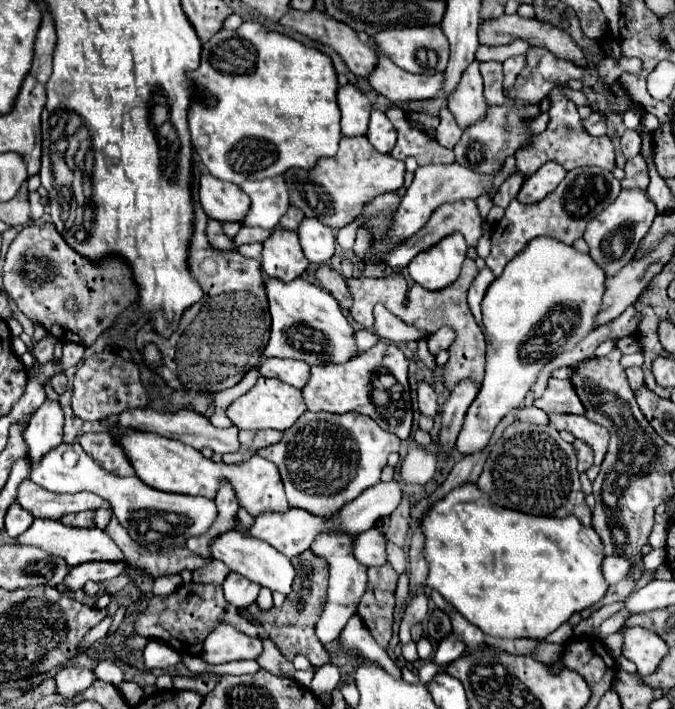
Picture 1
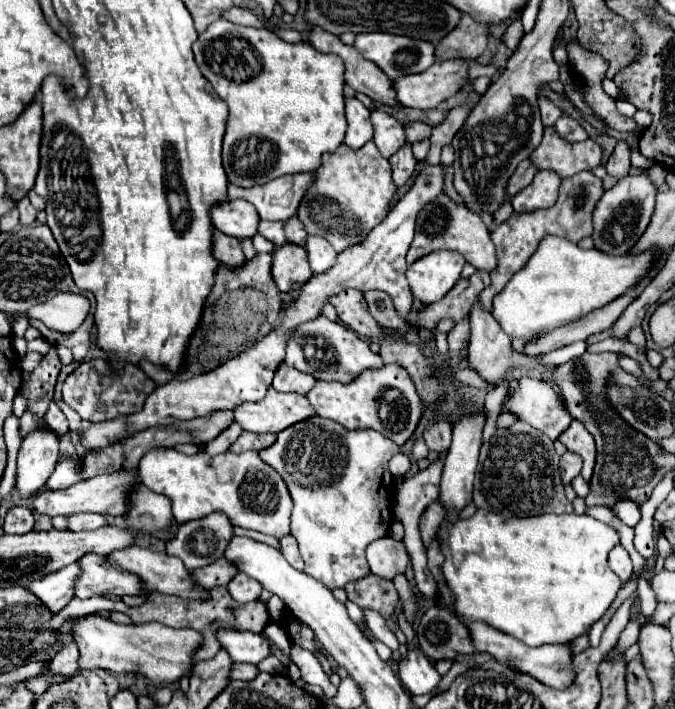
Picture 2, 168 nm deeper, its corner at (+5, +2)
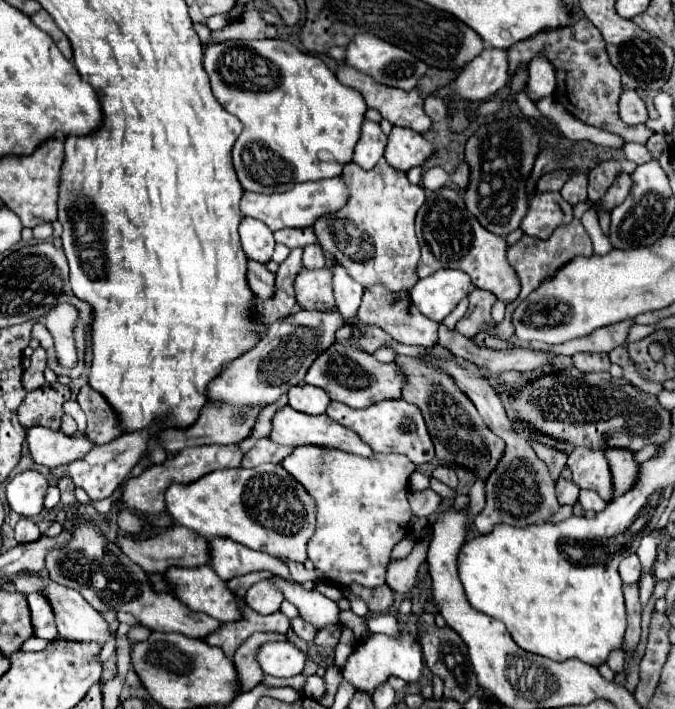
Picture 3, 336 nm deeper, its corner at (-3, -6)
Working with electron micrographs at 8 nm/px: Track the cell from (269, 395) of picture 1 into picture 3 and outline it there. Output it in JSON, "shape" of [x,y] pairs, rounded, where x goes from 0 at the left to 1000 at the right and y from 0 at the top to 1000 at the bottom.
{"shape":[[[421,571],[418,577],[412,577],[403,588],[403,608],[397,614],[397,619],[403,619],[412,628],[430,628],[430,630],[441,630],[441,628],[480,628],[480,630],[498,630],[498,633],[510,633],[516,639],[527,639],[536,645],[548,645],[551,633],[519,605],[507,602],[504,597],[492,594],[486,585],[450,585],[427,571]]]}

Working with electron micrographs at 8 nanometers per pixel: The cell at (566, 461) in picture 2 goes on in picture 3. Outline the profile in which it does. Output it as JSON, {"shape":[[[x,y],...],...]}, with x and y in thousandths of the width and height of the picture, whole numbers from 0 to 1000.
{"shape":[[[830,673],[824,681],[824,695],[827,695],[830,712],[850,712],[856,707],[856,693],[859,693],[859,687],[850,678],[841,678],[836,673]]]}

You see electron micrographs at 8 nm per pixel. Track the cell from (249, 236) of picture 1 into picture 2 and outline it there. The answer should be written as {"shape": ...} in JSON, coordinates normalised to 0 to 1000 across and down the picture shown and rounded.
{"shape":[[[385,312],[382,329],[400,337],[406,346],[418,346],[427,340],[421,331],[421,312]]]}

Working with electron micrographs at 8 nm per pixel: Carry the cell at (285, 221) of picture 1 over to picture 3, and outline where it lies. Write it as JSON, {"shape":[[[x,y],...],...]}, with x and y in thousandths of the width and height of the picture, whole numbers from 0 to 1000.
{"shape":[[[471,343],[465,346],[453,346],[450,348],[450,360],[447,360],[447,371],[456,379],[474,379],[483,377],[483,365],[480,365],[480,354]]]}

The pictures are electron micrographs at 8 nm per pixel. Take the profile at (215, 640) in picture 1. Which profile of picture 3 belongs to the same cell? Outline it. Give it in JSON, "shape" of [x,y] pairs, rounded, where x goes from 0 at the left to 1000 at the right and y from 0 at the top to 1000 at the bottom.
{"shape":[[[400,904],[385,910],[379,932],[394,952],[436,955],[450,944],[450,921],[427,904]]]}

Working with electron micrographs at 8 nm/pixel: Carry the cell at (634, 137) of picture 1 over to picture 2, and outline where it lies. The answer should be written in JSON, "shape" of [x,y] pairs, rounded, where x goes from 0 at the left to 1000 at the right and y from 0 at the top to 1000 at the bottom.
{"shape":[[[916,199],[910,216],[904,219],[904,224],[898,230],[898,244],[904,250],[921,252],[930,247],[930,241],[933,241],[933,207],[927,199]]]}

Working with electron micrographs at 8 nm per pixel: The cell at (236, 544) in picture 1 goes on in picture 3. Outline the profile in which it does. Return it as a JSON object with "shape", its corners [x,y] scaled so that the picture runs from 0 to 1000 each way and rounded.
{"shape":[[[403,811],[397,817],[406,828],[412,828],[421,839],[421,845],[427,845],[430,850],[439,853],[444,870],[465,882],[471,890],[486,884],[486,882],[498,882],[507,887],[504,882],[504,856],[486,845],[483,839],[477,839],[471,831],[453,831],[447,822],[441,819],[427,819],[415,811]]]}

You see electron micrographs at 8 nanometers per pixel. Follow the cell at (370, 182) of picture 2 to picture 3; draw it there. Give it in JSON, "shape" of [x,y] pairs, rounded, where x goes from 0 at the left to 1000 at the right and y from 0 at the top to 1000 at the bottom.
{"shape":[[[563,224],[554,238],[536,238],[524,227],[507,236],[504,247],[516,264],[516,283],[498,300],[477,303],[465,312],[462,323],[480,354],[504,365],[516,385],[536,402],[548,405],[566,396],[581,410],[610,408],[616,399],[616,371],[622,365],[622,348],[613,331],[613,306],[628,286],[628,267],[610,261],[601,244],[575,236],[572,224]]]}

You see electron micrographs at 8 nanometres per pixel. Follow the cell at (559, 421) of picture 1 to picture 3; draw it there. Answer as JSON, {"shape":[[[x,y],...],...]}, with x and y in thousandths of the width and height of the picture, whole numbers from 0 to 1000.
{"shape":[[[853,630],[841,642],[847,676],[862,690],[880,690],[895,707],[907,704],[907,673],[892,636],[877,630]]]}

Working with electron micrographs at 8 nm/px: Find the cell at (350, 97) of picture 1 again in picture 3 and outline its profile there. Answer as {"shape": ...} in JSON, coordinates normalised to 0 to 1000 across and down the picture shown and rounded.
{"shape":[[[539,168],[536,188],[524,210],[524,230],[530,230],[539,238],[551,238],[560,230],[560,224],[569,219],[572,196],[575,193],[566,188],[560,173]]]}

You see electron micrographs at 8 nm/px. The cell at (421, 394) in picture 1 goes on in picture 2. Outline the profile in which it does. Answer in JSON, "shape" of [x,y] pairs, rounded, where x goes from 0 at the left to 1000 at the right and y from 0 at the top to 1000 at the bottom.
{"shape":[[[646,594],[646,597],[640,597],[628,608],[628,622],[631,622],[637,636],[646,636],[649,642],[661,639],[667,633],[667,622],[670,622],[670,605],[667,605],[664,594]]]}

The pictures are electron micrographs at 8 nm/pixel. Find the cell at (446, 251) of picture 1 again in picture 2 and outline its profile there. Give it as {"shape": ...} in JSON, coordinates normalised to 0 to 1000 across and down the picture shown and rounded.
{"shape":[[[646,354],[619,365],[601,385],[610,416],[628,430],[655,422],[681,394],[687,371],[687,362],[673,354]]]}

